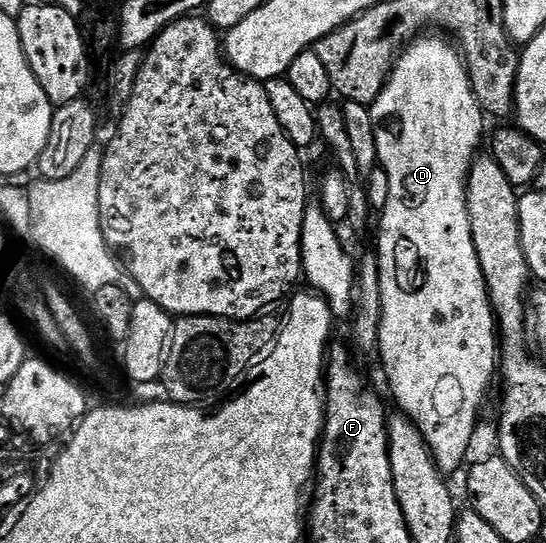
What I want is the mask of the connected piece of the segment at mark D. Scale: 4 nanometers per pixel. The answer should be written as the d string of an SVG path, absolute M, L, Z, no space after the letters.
M423 34L414 41L413 44L406 45L401 56L394 61L394 69L390 71L390 79L387 80L386 85L382 88L382 93L377 96L374 103L369 105L370 117L374 123L374 129L376 130L376 146L378 147L378 162L380 167L388 174L388 202L381 205L380 212L382 212L382 221L378 224L378 249L376 249L376 255L378 258L378 269L380 270L380 294L382 295L382 321L380 322L380 342L378 343L378 351L380 353L380 365L386 371L386 380L390 383L390 392L394 395L394 400L399 404L401 415L407 416L414 425L420 430L420 434L426 440L426 445L430 447L430 452L434 455L434 461L438 464L439 470L444 474L451 474L466 460L466 455L470 452L470 439L474 436L474 431L478 428L478 411L482 408L482 403L486 400L486 391L490 388L490 383L496 380L496 373L500 368L500 336L496 331L496 313L493 306L490 304L490 295L486 289L486 279L482 273L482 267L480 266L480 258L476 254L476 246L474 245L474 238L472 236L472 222L470 221L470 215L468 214L468 198L466 197L466 179L470 177L470 168L473 166L476 157L479 155L480 149L483 147L484 136L482 140L482 119L484 119L484 113L482 107L478 105L478 99L476 94L472 90L470 85L470 74L466 70L466 62L462 59L461 52L457 47L445 35L442 34Z

